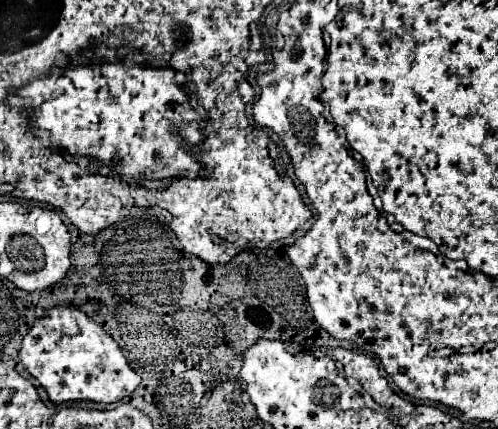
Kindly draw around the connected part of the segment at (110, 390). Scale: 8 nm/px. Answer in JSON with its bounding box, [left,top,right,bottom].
[19,306,141,404]

